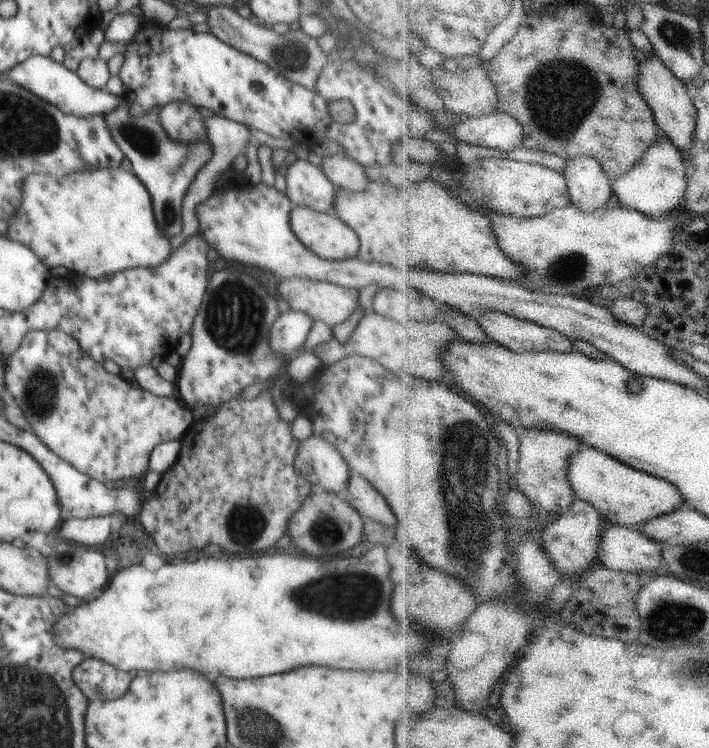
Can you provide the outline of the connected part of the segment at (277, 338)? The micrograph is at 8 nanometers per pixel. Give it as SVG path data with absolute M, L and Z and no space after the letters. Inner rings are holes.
M284 312L278 316L272 329L268 332L268 338L272 338L272 348L276 352L286 354L298 353L302 351L306 337L312 328L313 320L306 312ZM272 332L272 334L270 334Z

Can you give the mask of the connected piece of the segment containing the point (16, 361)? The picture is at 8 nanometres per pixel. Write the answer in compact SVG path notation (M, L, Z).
M58 330L28 332L28 336L24 336L20 348L6 360L4 388L8 388L8 392L16 398L32 434L36 434L62 460L104 482L145 476L149 472L148 456L152 448L168 440L180 440L193 423L190 408L180 404L180 400L154 396L118 376L112 376L76 344L75 337Z

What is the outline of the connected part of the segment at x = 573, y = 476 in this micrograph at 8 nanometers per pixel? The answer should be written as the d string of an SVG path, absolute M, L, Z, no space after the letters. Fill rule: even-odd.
M585 447L576 454L571 460L568 478L576 490L577 500L594 504L610 525L638 528L646 522L686 507L686 498L676 484L650 472L632 468L632 465L624 464L616 456L610 456L598 448Z

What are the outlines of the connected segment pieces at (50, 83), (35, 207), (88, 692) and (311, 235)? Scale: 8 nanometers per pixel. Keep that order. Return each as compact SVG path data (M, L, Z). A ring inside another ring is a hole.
M31 56L24 60L22 64L16 64L14 68L10 68L6 72L6 76L14 84L29 90L33 95L45 100L48 104L53 104L64 114L72 114L72 116L78 116L78 118L108 116L110 112L114 112L123 103L122 97L113 95L105 89L92 88L89 84L80 80L75 72L68 70L63 63L54 61L52 57Z
M122 167L118 168L102 168L102 170L92 170L92 172L74 172L72 176L64 176L64 178L54 178L54 176L46 176L46 174L32 174L32 176L27 176L28 180L26 180L26 184L22 186L24 188L24 200L22 200L22 206L18 208L12 215L10 215L10 218L6 219L6 222L8 223L8 229L7 233L5 235L8 240L12 240L12 242L18 242L18 244L23 244L26 246L26 248L30 248L32 252L36 253L36 256L40 259L40 262L46 266L46 268L57 268L58 266L64 266L66 270L72 270L72 275L74 272L78 272L78 274L84 274L84 276L90 276L90 278L102 278L102 276L114 276L115 274L118 274L120 270L132 270L132 268L154 268L155 266L158 266L160 263L163 263L166 260L166 256L170 256L170 240L158 230L158 224L156 224L156 220L154 220L154 212L152 212L152 198L150 198L150 194L148 194L148 189L144 188L144 184L138 180L138 177L130 170L124 170Z
M85 657L73 670L74 684L91 703L95 700L118 700L129 689L133 677L102 660Z
M293 207L289 223L294 236L322 260L352 260L358 255L358 236L332 212Z

